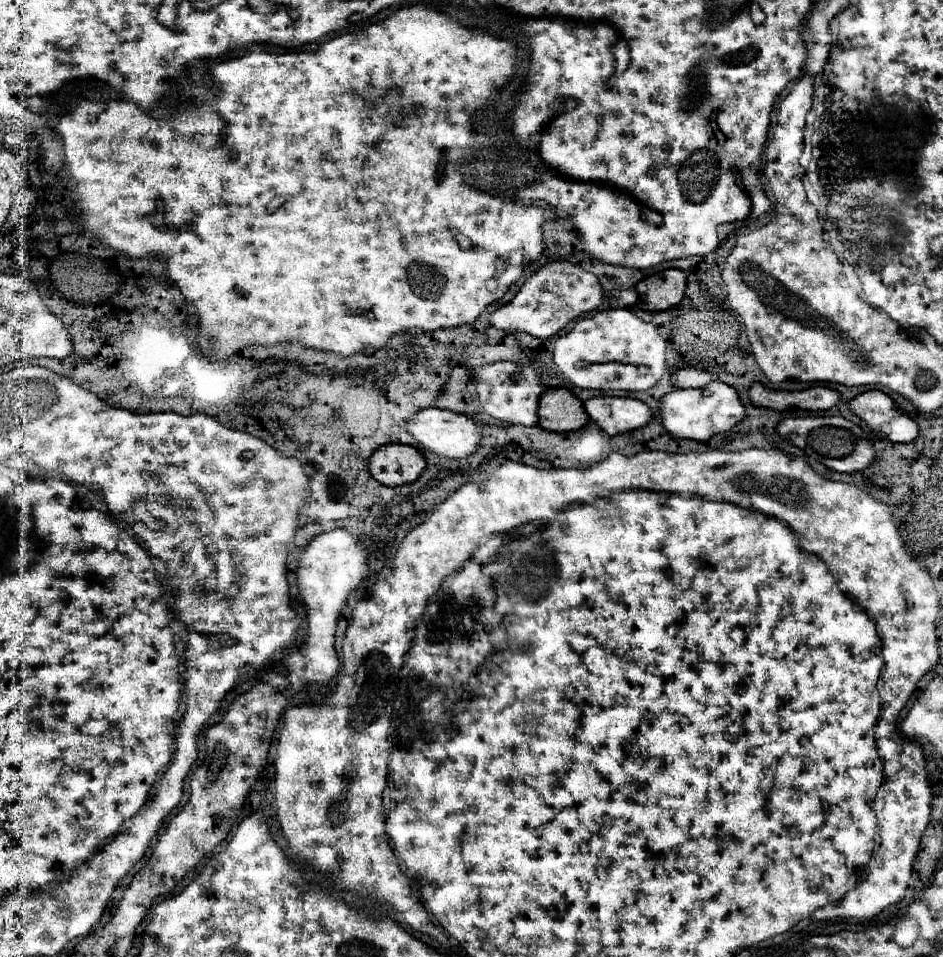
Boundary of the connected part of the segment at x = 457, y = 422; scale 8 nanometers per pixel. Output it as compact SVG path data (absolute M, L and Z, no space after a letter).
M426 408L416 412L408 422L408 432L418 440L422 448L452 460L468 458L480 448L480 440L482 440L482 430L472 418L464 414L456 414L452 410L440 410L440 408Z

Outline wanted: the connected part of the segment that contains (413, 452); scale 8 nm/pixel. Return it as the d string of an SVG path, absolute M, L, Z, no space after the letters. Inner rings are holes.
M386 444L372 454L368 468L374 480L392 488L416 482L426 468L426 458L414 446Z

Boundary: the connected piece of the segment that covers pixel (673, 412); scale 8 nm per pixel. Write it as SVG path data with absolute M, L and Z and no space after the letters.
M714 382L712 394L708 396L704 394L702 388L674 390L660 400L660 410L662 410L664 428L672 438L690 438L700 442L706 442L714 434L728 432L730 428L734 428L734 424L738 424L746 416L746 410L738 398L738 392L724 382Z

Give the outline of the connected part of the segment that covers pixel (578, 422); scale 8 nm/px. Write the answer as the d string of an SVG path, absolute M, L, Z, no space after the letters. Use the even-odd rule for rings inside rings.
M548 388L540 398L538 416L538 426L550 432L572 432L584 428L590 422L582 400L578 400L566 388Z

